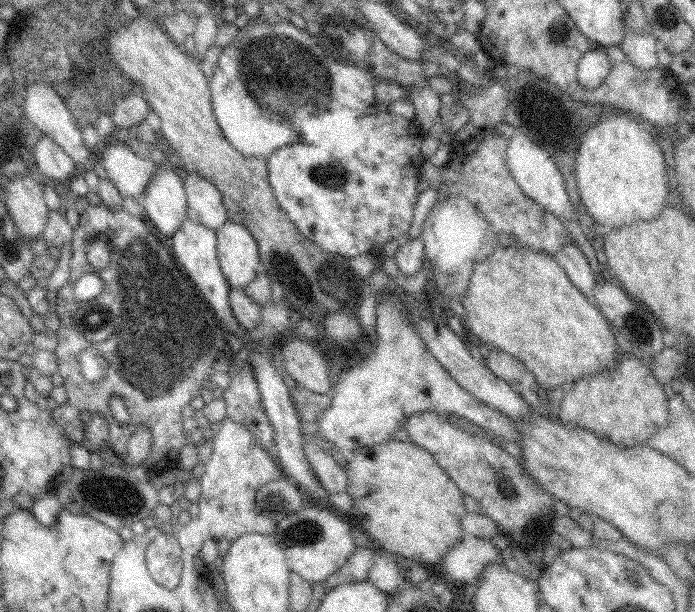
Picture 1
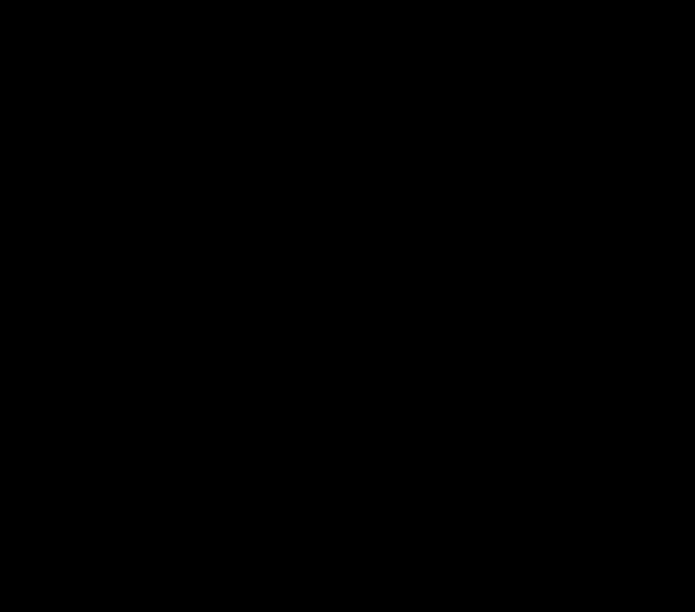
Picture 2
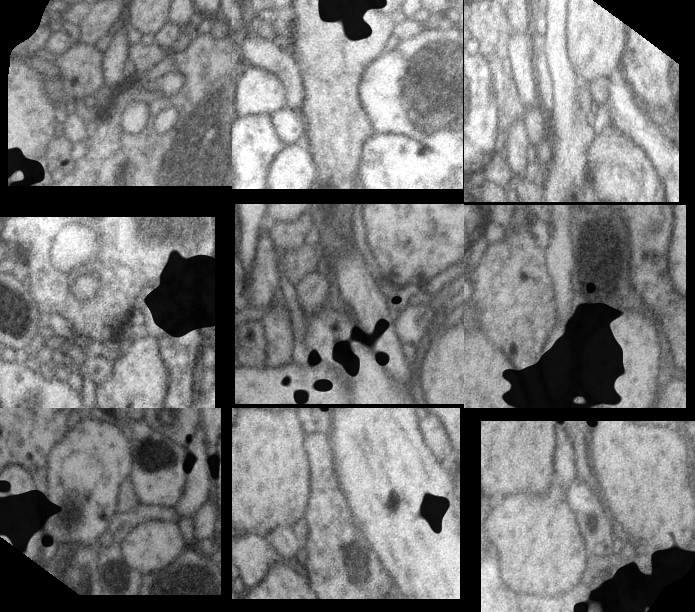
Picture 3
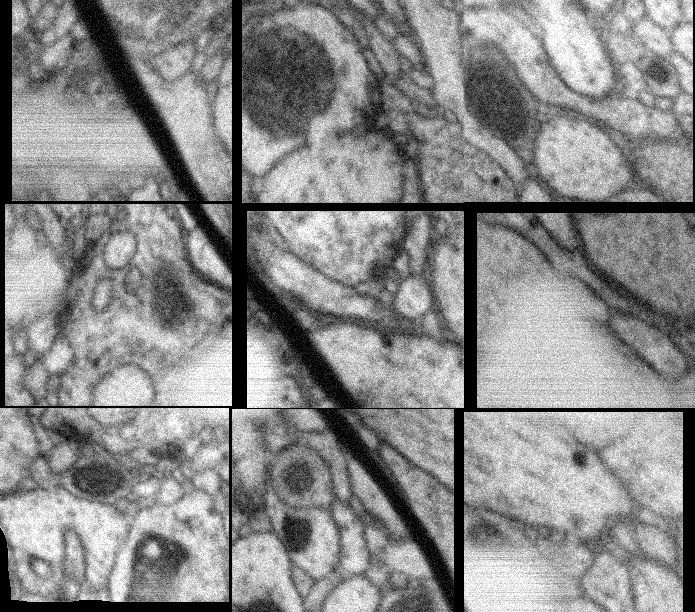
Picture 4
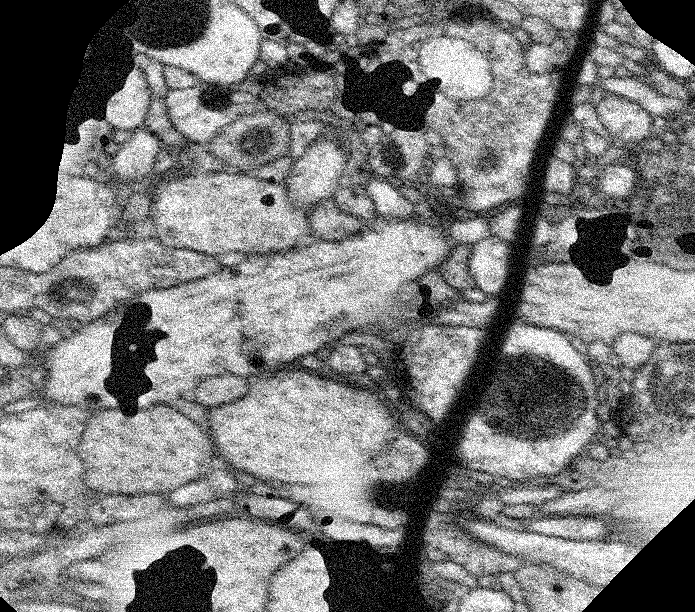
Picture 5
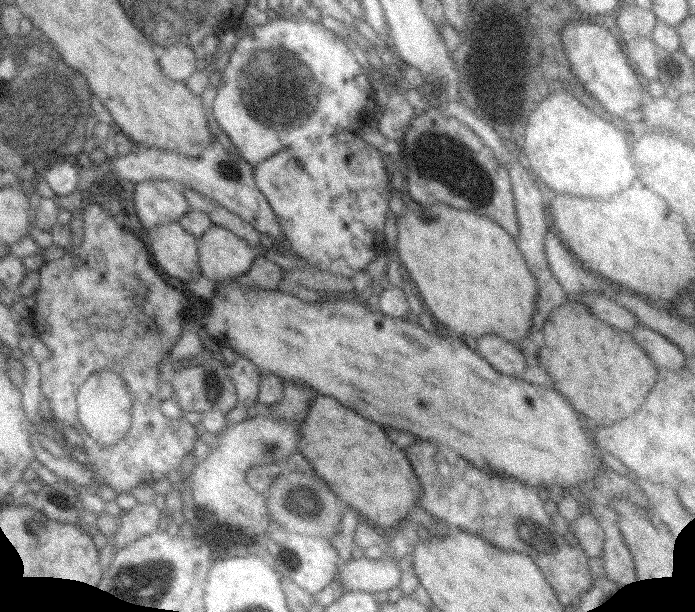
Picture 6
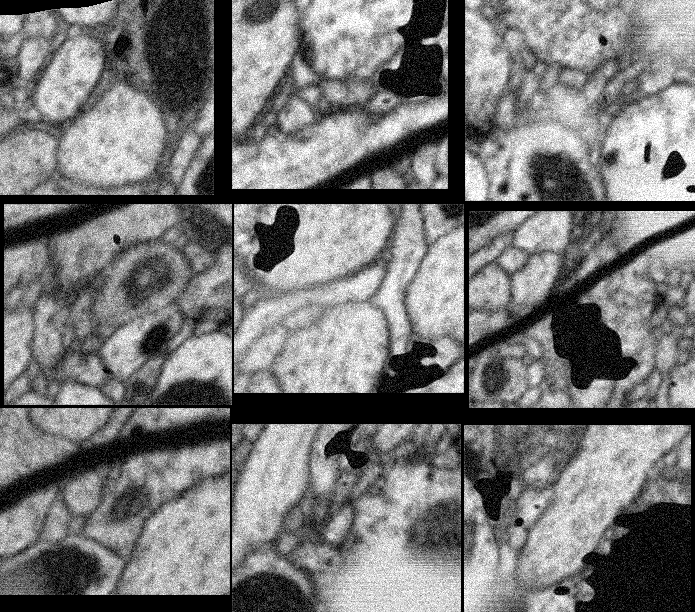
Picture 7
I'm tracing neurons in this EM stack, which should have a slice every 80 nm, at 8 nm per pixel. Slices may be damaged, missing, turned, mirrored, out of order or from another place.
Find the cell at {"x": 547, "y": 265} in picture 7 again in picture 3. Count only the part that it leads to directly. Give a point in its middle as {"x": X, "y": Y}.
{"x": 251, "y": 143}

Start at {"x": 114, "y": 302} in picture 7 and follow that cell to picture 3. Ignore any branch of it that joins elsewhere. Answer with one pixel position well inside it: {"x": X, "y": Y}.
{"x": 172, "y": 413}

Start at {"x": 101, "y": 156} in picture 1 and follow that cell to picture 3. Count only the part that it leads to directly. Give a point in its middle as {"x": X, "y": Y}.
{"x": 256, "y": 51}

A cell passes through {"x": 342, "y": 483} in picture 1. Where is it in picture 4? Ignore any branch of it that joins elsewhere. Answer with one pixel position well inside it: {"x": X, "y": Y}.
{"x": 326, "y": 444}

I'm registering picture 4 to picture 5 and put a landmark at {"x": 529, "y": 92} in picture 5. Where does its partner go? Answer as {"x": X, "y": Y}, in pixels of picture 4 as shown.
{"x": 97, "y": 337}

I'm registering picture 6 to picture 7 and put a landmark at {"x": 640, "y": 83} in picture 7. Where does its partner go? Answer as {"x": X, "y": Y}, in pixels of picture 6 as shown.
{"x": 67, "y": 509}

